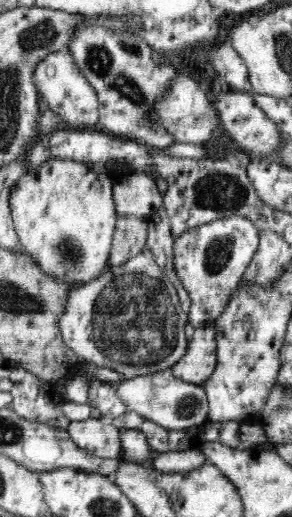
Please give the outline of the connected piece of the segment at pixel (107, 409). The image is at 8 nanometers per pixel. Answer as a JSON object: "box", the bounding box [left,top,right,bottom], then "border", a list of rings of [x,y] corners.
{"box":[87,376,128,423],"border":[[[88,376],[87,378],[90,380],[90,388],[88,395],[88,402],[94,406],[94,408],[98,408],[100,410],[101,418],[104,422],[113,423],[117,422],[120,416],[124,415],[124,413],[128,412],[128,407],[118,396],[116,396],[116,387],[110,383],[100,383],[95,380],[91,380]]]}

